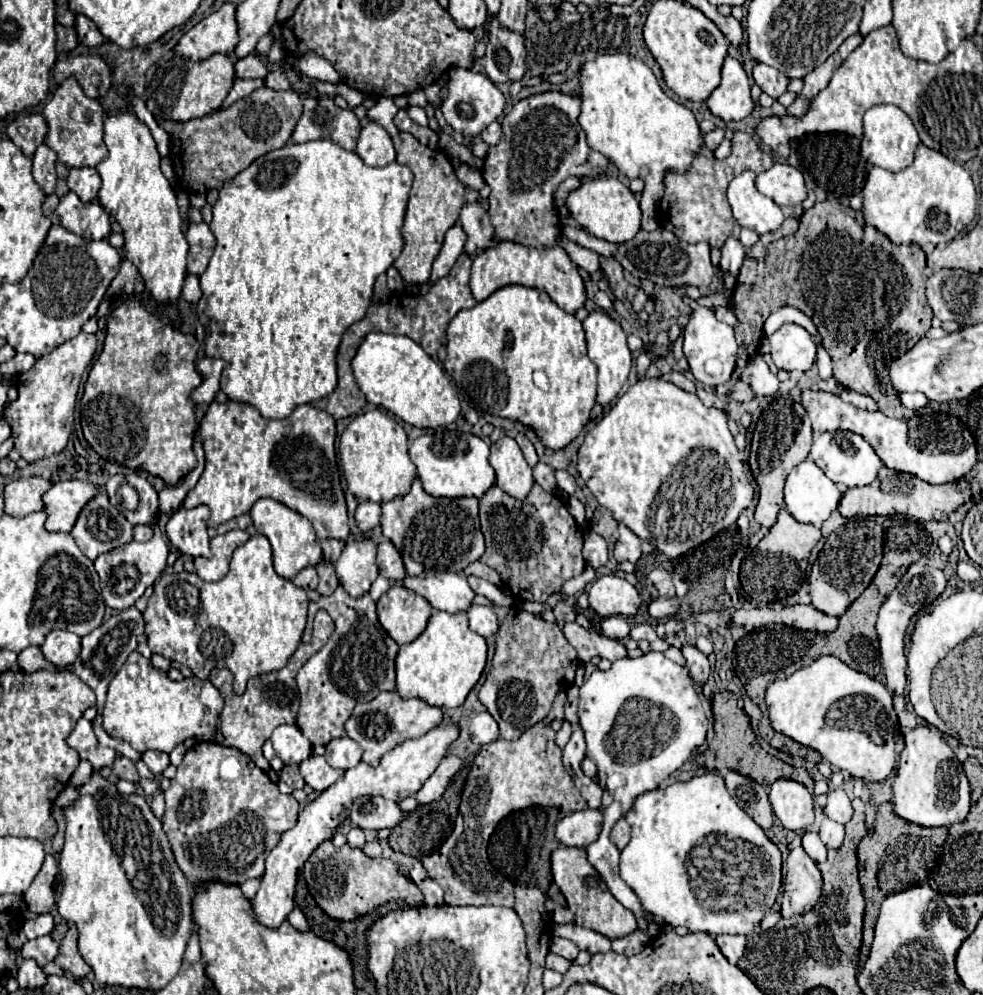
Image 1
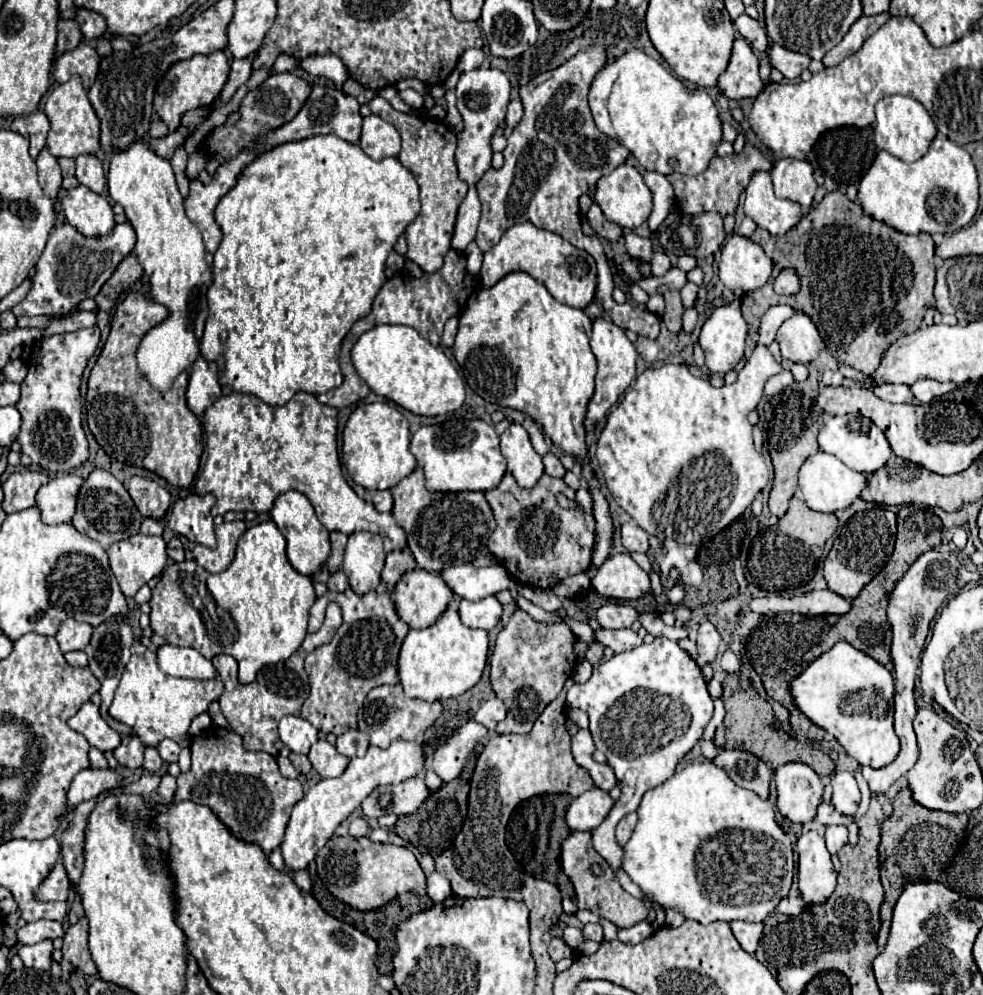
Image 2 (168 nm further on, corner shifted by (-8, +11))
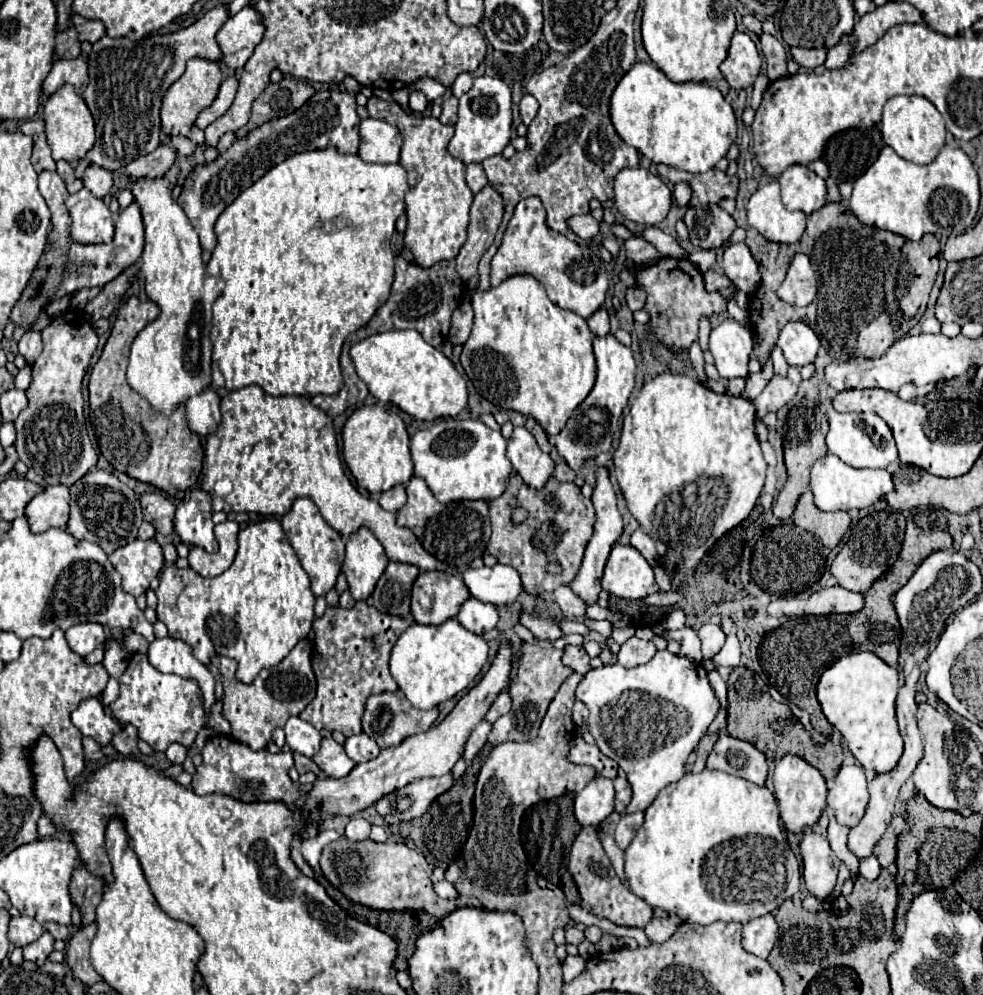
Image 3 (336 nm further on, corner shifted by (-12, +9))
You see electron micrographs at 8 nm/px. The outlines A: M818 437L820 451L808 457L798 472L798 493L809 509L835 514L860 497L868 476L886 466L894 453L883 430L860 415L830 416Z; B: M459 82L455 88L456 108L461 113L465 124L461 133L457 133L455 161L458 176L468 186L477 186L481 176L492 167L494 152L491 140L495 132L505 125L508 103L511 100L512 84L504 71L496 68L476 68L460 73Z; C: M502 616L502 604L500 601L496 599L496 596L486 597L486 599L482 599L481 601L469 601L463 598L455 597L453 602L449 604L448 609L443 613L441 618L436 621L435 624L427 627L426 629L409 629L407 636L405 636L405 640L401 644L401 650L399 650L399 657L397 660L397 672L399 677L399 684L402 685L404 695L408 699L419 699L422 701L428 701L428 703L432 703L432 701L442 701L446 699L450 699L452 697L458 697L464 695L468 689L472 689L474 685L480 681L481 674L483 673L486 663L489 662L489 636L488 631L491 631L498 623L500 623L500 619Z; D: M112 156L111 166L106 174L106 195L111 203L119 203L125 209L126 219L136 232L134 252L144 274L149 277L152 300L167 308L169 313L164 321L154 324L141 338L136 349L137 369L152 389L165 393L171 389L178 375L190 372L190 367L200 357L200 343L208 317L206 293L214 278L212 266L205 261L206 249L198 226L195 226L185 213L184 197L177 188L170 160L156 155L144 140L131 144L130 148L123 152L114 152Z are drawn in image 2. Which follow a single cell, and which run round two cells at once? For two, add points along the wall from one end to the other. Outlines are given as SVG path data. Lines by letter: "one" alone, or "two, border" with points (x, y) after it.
A: two, border (820, 451), (833, 454), (850, 468), (867, 476)
B: one
C: two, border (459, 599), (457, 602), (459, 619), (469, 627), (483, 628), (487, 632)
D: one

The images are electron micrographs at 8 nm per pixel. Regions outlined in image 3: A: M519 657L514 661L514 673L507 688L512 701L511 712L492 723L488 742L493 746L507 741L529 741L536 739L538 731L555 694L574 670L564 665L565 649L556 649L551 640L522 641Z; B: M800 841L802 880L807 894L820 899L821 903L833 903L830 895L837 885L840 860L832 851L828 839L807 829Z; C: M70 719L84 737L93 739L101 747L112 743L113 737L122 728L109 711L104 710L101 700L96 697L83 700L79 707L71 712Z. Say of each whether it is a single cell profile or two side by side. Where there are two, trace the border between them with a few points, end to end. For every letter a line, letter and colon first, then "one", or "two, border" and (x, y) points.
A: one
B: one
C: one

